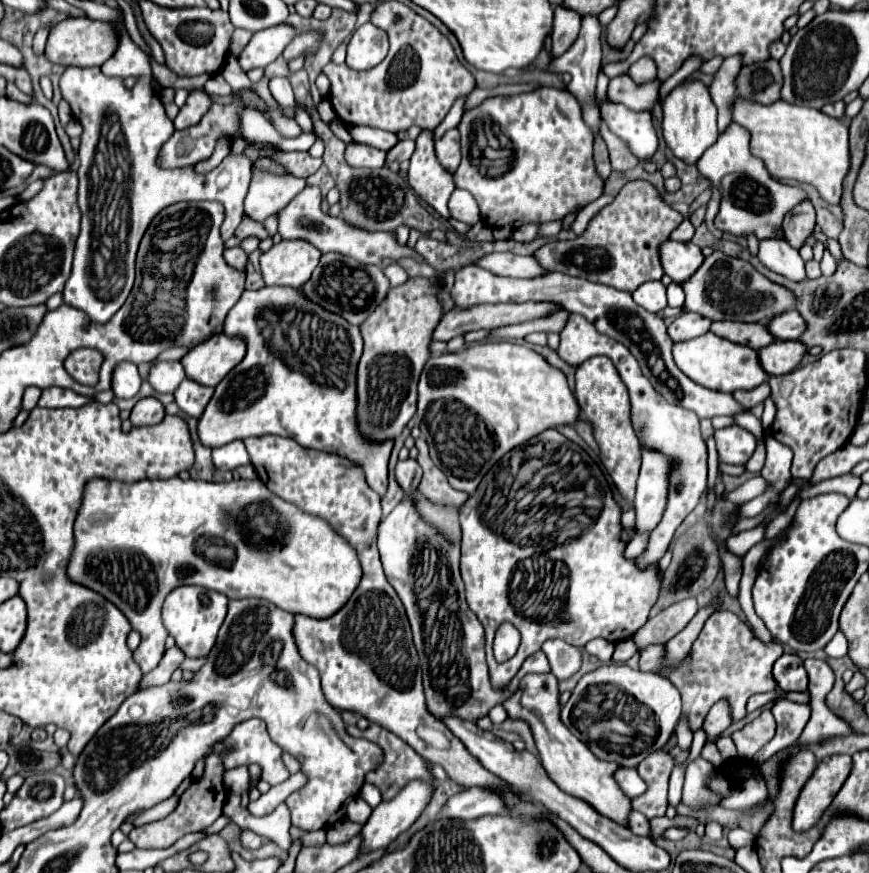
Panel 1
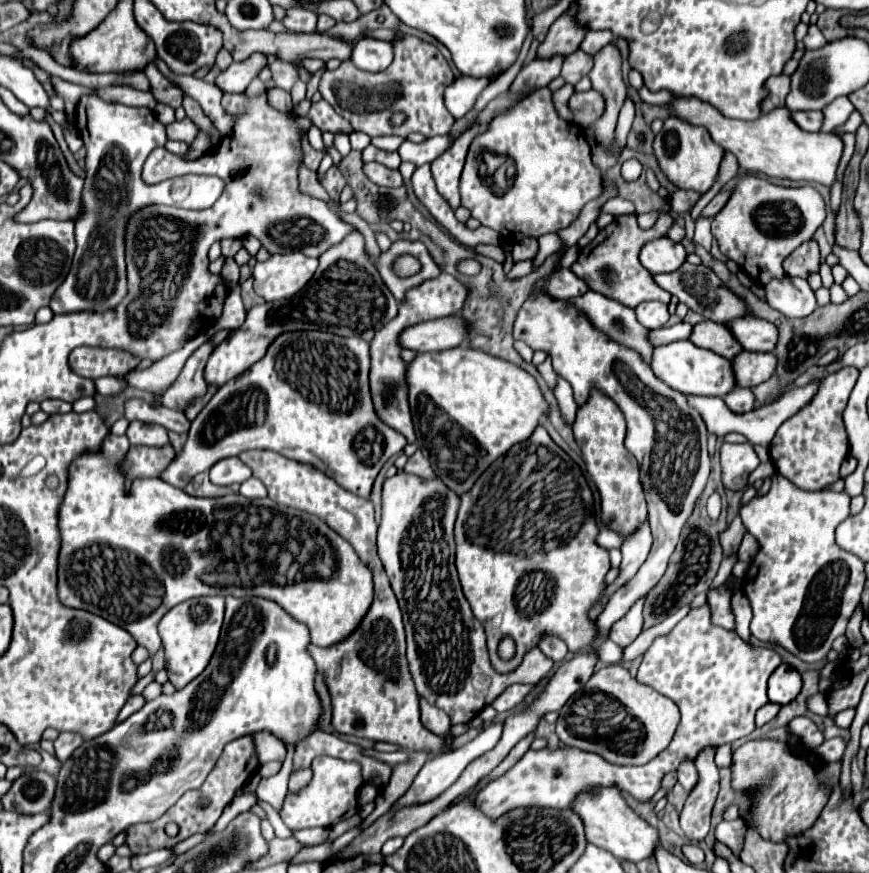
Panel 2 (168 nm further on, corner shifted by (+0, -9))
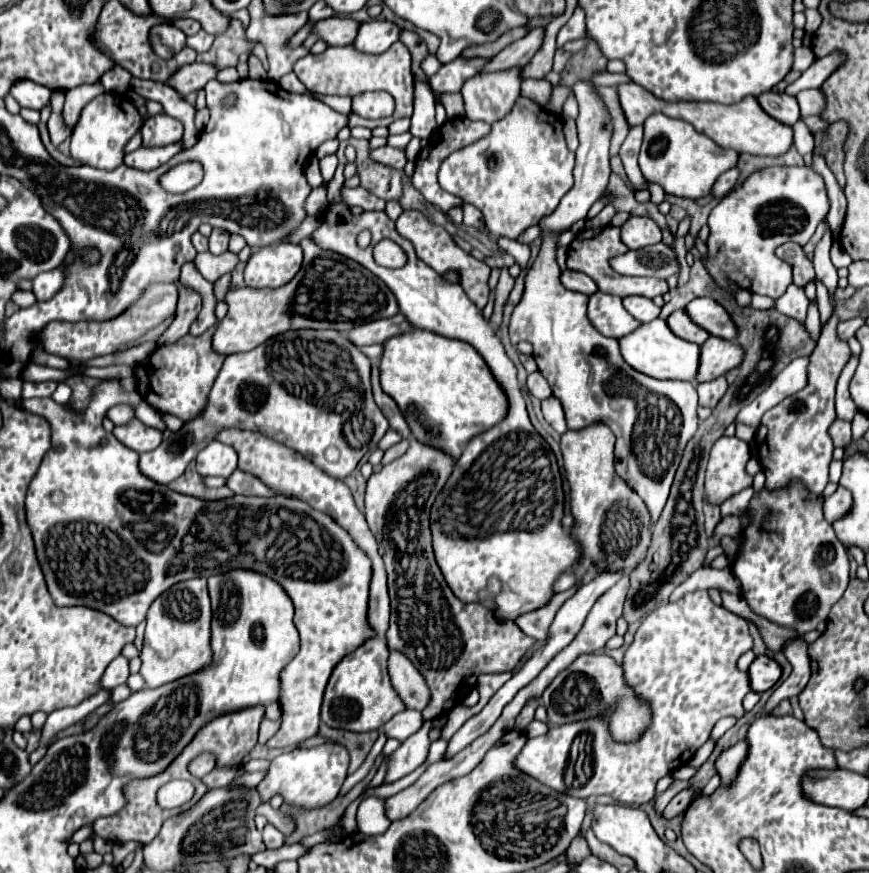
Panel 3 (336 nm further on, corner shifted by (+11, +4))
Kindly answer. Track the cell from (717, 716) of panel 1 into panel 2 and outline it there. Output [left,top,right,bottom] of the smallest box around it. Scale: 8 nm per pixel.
[681,750,719,842]

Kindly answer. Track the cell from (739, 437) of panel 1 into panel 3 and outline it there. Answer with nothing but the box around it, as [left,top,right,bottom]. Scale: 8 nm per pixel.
[704,437,752,505]

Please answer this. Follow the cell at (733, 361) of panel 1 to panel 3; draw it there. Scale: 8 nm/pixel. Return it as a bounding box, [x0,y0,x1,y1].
[618,319,700,381]

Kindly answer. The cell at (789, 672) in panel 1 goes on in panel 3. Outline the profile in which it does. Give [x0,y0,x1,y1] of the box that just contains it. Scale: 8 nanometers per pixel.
[748,655,782,693]

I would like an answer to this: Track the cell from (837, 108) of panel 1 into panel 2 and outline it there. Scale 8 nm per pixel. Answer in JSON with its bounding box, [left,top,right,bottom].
[793,112,823,132]

